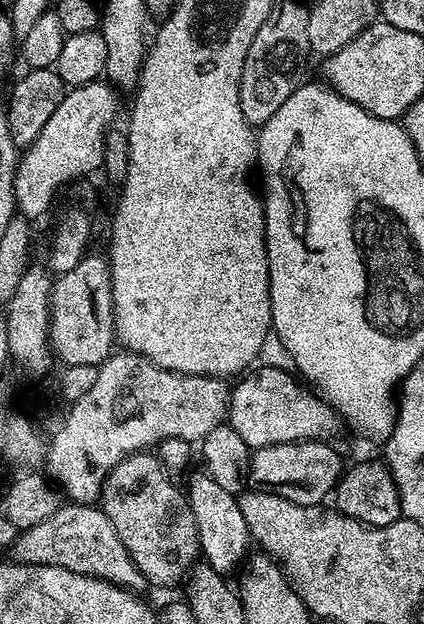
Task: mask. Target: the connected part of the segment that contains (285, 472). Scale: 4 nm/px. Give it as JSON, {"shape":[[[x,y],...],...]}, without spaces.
{"shape":[[[296,440],[258,448],[249,458],[248,483],[254,489],[287,498],[287,502],[303,506],[321,504],[324,496],[336,489],[343,475],[341,456],[331,445],[323,440]]]}

